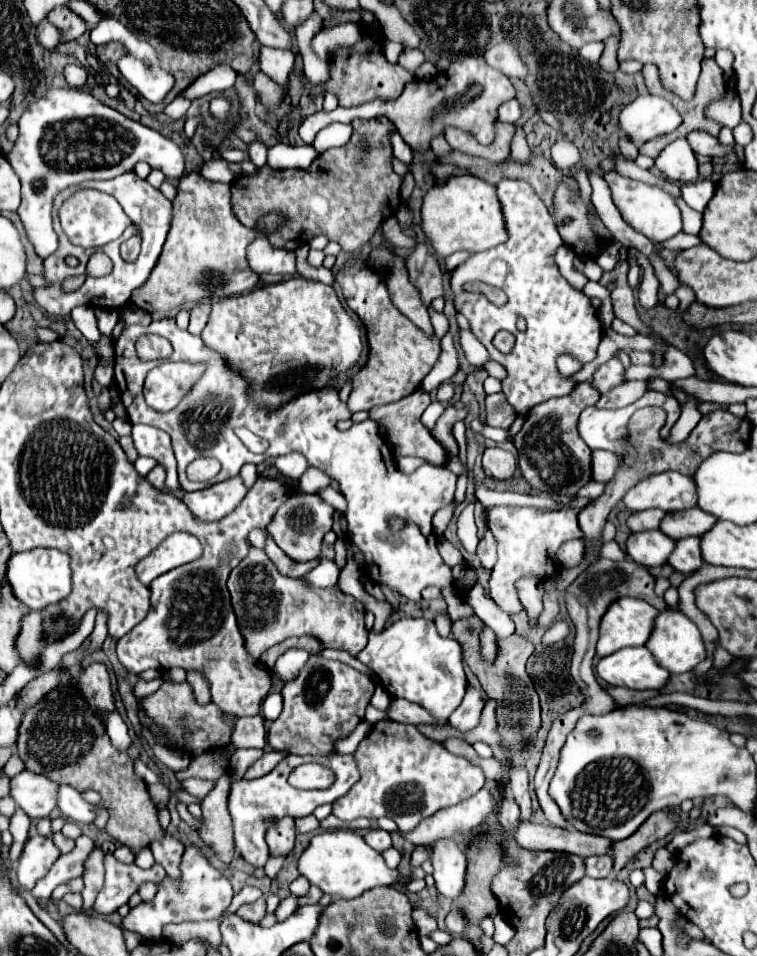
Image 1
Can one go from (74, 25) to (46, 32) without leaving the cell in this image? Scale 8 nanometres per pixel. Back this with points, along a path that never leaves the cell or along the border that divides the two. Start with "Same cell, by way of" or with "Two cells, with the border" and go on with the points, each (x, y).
Two cells, with the border (47, 16), (48, 22), (53, 23), (53, 25), (56, 25), (60, 29), (60, 32), (62, 34), (62, 42)

